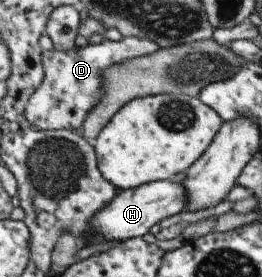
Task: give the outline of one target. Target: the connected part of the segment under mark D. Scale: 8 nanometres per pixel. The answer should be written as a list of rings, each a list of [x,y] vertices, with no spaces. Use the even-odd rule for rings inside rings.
[[[123,37],[121,41],[117,42],[104,38],[97,45],[88,44],[85,47],[74,47],[67,51],[55,49],[43,51],[45,77],[35,96],[34,105],[29,109],[29,121],[43,131],[48,129],[74,129],[75,131],[81,131],[90,112],[101,104],[105,96],[105,88],[103,87],[105,72],[108,69],[112,69],[113,66],[122,65],[131,59],[154,54],[158,49],[160,49],[159,44],[153,40]]]

